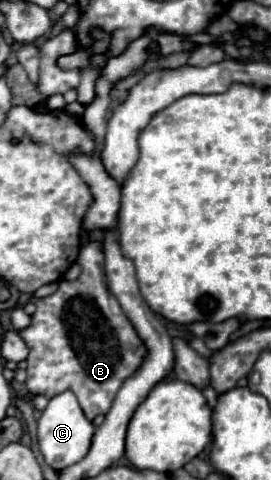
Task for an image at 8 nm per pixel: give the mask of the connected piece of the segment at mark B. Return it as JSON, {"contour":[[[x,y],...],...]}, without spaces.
{"contour":[[[92,241],[82,247],[78,263],[82,267],[80,279],[64,279],[54,295],[36,299],[32,325],[24,329],[20,337],[30,349],[26,359],[28,391],[52,399],[70,389],[76,393],[84,415],[92,421],[96,415],[108,413],[120,385],[140,367],[146,351],[106,285],[102,243]]]}

